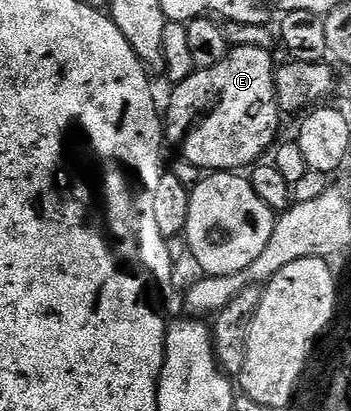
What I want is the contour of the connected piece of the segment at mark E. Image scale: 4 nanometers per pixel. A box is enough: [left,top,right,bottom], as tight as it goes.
[163,46,281,173]

